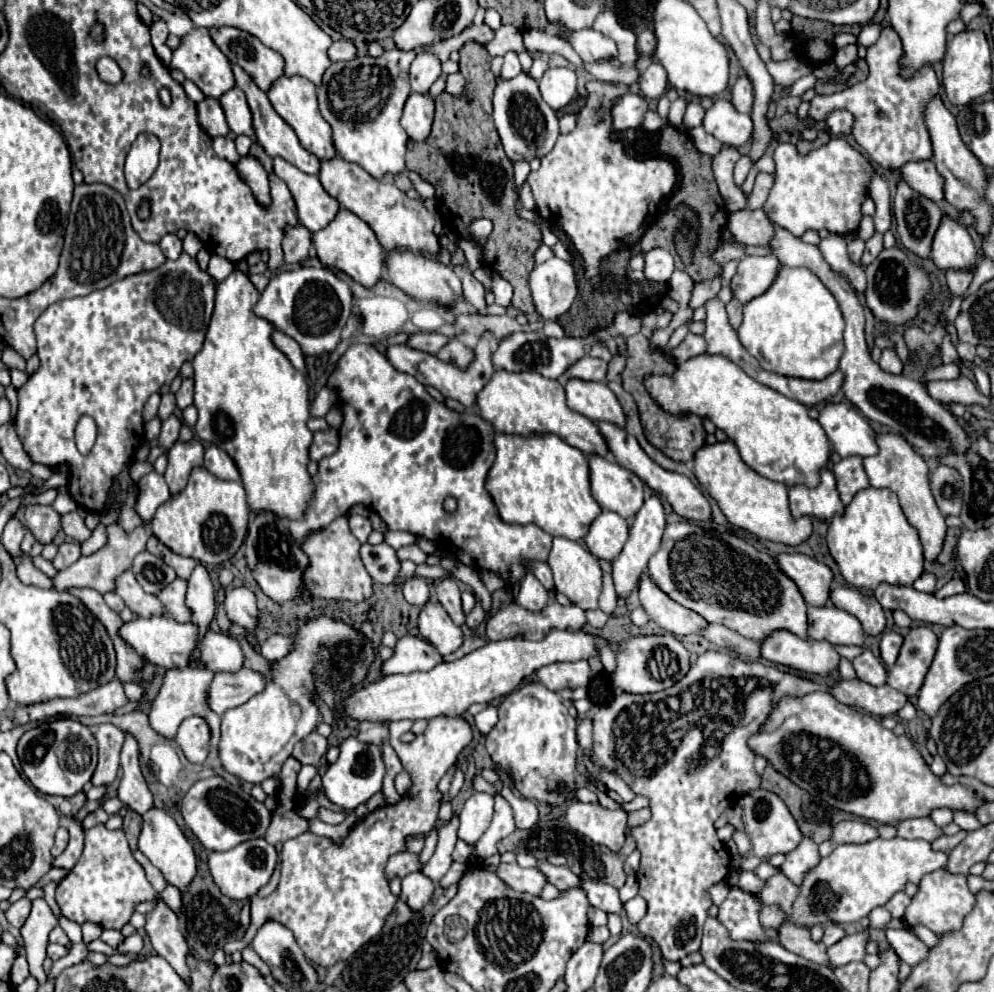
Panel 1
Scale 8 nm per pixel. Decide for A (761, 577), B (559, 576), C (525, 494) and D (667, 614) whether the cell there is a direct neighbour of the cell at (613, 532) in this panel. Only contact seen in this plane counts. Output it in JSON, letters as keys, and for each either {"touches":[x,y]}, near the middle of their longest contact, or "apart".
{"A":"apart","B":{"touches":[589,551]},"C":{"touches":[590,524]},"D":"apart"}

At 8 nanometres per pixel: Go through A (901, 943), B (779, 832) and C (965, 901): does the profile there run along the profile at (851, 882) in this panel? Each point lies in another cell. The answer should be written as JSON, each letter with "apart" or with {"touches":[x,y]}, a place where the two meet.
{"A":"apart","B":"apart","C":{"touches":[929,873]}}

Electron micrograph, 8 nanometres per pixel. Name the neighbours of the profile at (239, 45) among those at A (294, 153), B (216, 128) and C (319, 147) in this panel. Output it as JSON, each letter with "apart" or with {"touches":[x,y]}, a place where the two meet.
{"A":{"touches":[249,76]},"B":"apart","C":{"touches":[272,82]}}

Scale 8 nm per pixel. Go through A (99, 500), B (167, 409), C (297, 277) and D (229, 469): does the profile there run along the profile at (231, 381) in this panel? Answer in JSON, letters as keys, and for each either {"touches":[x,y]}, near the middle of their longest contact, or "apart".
{"A":{"touches":[208,324]},"B":"apart","C":{"touches":[261,317]},"D":{"touches":[229,456]}}

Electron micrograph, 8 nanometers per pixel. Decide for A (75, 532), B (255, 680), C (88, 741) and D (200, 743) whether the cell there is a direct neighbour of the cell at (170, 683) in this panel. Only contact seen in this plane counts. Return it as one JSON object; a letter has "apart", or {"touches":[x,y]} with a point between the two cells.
{"A":"apart","B":{"touches":[208,696]},"C":"apart","D":{"touches":[207,725]}}

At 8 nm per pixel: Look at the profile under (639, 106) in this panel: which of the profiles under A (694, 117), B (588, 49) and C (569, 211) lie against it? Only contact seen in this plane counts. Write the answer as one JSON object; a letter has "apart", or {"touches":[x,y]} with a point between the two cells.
{"A":"apart","B":"apart","C":{"touches":[612,108]}}

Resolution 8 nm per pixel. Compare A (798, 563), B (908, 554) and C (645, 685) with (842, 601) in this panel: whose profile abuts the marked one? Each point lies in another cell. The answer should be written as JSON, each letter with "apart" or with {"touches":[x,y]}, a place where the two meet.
{"A":{"touches":[829,592]},"B":{"touches":[859,589]},"C":"apart"}

